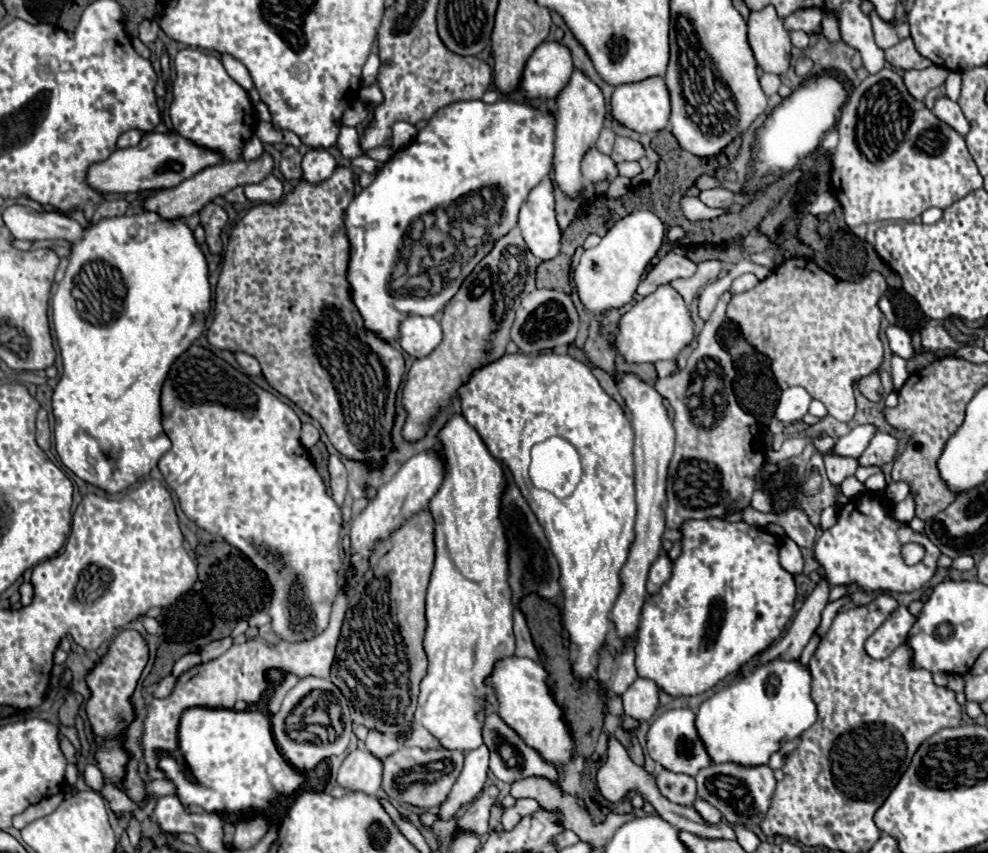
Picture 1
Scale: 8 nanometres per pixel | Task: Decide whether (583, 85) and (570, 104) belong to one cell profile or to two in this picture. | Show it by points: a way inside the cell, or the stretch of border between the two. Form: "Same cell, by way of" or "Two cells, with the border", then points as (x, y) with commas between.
Same cell, by way of (573, 92)

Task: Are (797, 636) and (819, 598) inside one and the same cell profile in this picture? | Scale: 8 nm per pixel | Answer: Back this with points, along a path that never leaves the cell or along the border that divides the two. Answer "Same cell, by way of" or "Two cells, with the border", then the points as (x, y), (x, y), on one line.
Same cell, by way of (804, 615)

